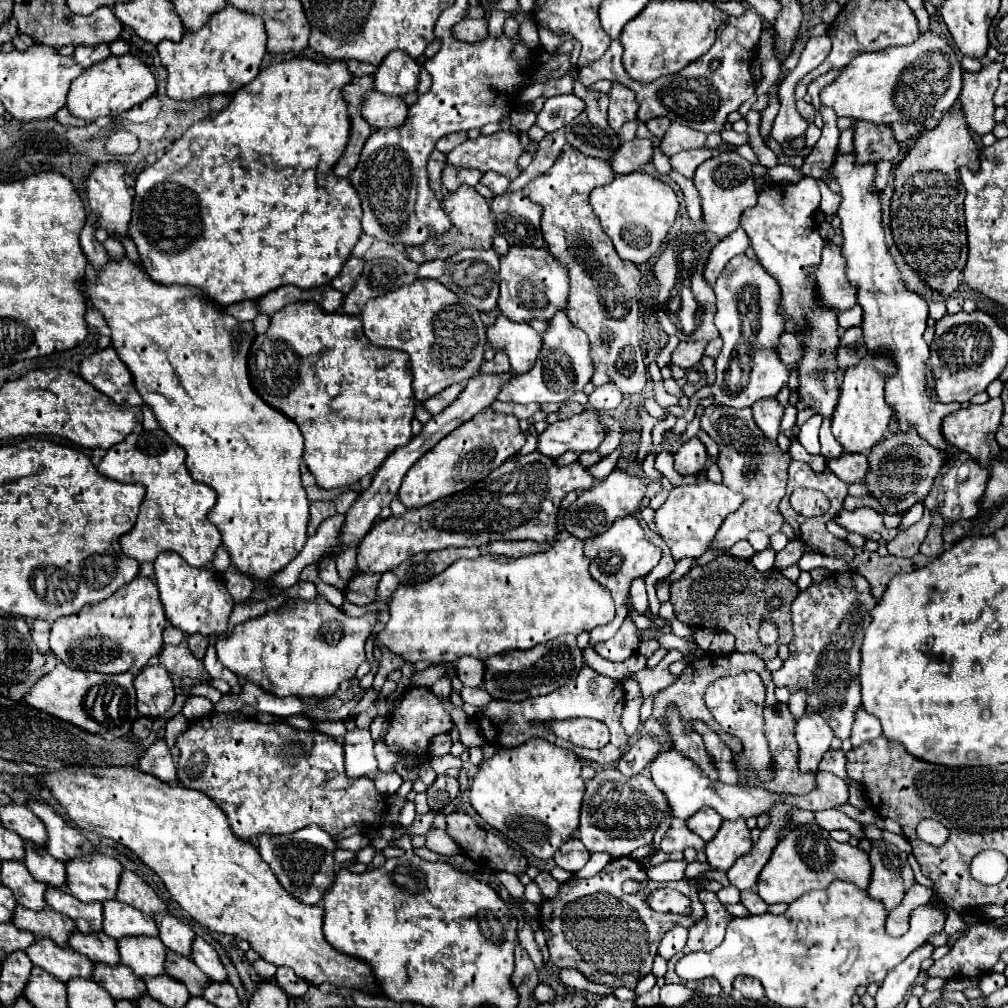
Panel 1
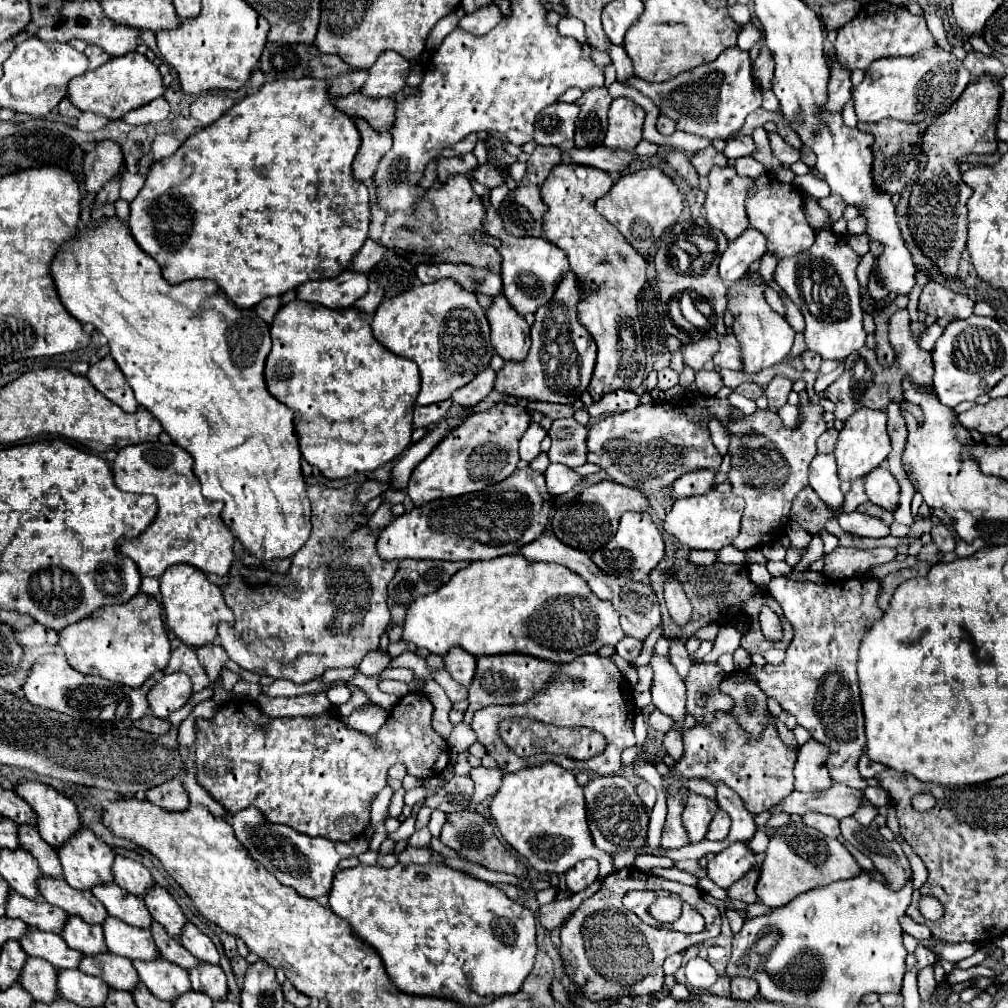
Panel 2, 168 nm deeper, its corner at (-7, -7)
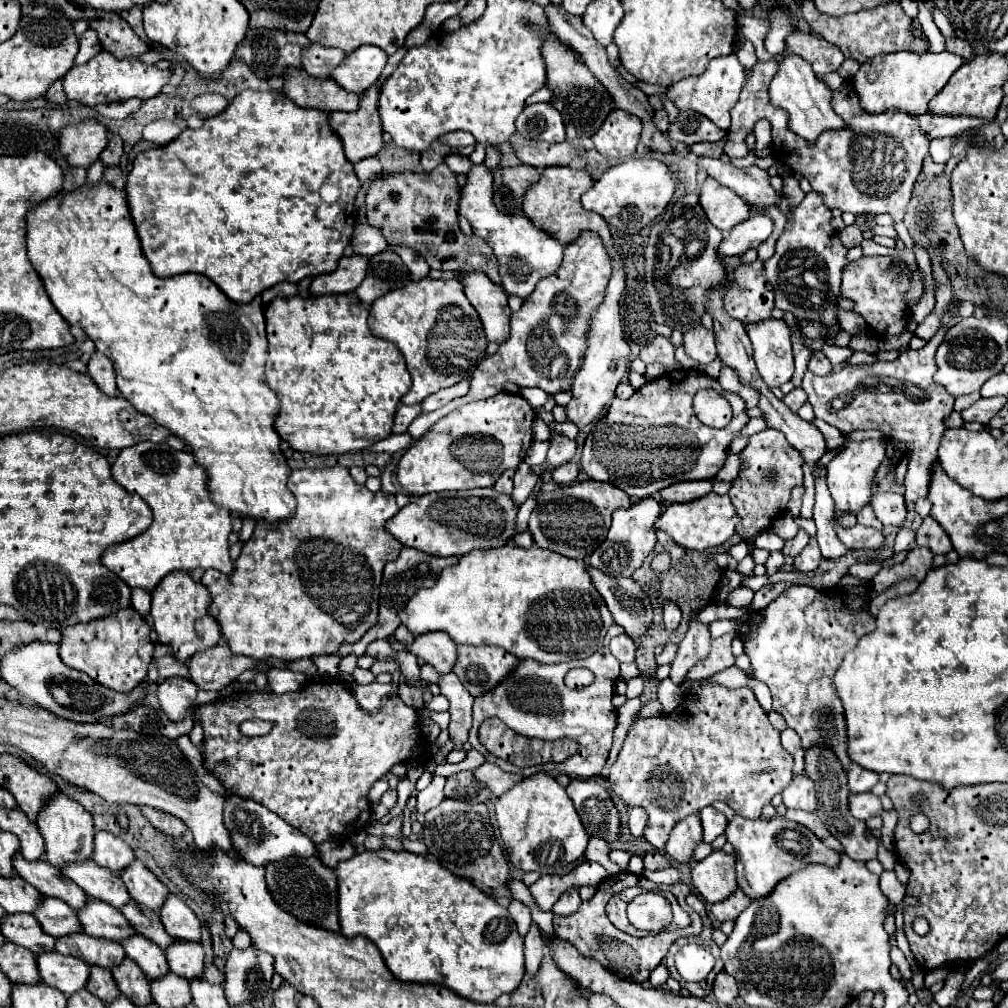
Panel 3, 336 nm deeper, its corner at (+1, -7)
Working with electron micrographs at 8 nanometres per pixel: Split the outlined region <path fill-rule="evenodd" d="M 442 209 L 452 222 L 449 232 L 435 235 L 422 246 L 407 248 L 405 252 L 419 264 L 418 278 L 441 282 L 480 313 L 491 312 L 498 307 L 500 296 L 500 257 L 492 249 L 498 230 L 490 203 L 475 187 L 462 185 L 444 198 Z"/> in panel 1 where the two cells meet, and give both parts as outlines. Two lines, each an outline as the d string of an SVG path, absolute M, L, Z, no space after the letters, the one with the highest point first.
M462 185L459 190L449 193L442 201L442 209L452 222L452 228L446 234L429 238L422 246L407 248L408 258L419 265L432 260L446 260L465 249L490 250L498 234L494 214L490 203L475 190L475 187Z
M465 249L461 252L447 258L446 260L432 260L421 263L416 272L420 279L431 279L441 282L451 292L461 298L477 311L491 312L498 307L498 298L500 296L500 257L493 249L477 250Z

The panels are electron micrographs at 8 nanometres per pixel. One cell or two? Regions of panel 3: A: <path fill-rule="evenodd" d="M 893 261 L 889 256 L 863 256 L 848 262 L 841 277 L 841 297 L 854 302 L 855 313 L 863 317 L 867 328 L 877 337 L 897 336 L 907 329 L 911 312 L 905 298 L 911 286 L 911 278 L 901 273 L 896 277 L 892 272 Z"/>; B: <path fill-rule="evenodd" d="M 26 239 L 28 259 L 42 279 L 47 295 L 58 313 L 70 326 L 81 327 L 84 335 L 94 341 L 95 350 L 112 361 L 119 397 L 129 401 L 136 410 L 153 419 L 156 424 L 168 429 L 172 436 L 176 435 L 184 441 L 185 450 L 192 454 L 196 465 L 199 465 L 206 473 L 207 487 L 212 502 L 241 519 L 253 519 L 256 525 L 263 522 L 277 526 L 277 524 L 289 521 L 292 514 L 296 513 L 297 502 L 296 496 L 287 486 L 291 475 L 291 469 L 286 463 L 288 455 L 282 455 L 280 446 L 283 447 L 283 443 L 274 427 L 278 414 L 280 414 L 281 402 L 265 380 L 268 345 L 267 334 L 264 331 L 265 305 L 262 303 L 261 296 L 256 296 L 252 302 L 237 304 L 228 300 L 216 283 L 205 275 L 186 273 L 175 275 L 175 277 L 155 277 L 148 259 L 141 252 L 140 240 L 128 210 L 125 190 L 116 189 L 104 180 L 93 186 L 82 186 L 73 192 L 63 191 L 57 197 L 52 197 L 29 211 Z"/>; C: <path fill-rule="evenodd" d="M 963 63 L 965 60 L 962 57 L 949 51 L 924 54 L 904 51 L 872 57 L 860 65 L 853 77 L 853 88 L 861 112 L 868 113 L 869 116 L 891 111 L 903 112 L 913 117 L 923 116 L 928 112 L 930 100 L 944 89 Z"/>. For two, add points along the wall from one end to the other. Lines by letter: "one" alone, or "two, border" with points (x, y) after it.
A: one
B: one
C: one

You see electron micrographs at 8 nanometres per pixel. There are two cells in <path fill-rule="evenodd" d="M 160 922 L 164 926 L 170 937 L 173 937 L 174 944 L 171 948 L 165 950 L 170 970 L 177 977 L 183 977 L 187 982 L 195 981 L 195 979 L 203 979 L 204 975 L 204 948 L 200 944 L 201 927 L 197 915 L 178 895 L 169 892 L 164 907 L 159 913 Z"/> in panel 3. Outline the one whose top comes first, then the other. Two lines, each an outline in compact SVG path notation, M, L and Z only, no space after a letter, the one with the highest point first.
M169 892L159 913L160 922L173 940L200 944L201 927L197 915L178 895Z
M174 940L171 948L165 950L170 970L187 982L203 979L205 952L201 944L185 944Z

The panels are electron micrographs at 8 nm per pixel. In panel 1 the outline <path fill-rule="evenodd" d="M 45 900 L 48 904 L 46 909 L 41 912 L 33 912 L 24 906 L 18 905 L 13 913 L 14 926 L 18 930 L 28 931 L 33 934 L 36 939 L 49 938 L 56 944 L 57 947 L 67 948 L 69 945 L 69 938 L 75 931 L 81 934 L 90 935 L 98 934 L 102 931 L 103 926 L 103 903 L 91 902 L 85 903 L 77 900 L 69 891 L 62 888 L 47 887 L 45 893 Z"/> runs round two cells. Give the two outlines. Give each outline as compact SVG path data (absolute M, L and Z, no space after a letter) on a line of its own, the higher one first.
M51 886L47 887L45 900L48 907L73 920L81 934L98 934L102 931L103 903L81 902L64 887L52 888Z
M18 905L14 910L12 923L18 930L28 931L36 939L49 938L61 948L67 948L69 938L75 931L78 931L73 920L64 914L55 912L51 907L41 912L33 912L33 910Z

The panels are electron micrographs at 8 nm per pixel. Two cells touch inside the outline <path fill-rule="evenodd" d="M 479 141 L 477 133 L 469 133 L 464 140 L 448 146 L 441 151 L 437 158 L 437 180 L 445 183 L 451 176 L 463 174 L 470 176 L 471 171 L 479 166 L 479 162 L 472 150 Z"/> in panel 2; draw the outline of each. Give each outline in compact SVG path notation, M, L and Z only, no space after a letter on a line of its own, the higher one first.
M469 133L464 140L457 141L455 145L448 146L441 151L441 157L460 157L471 153L479 141L477 133Z
M466 153L460 157L441 157L437 158L437 180L445 183L451 176L463 174L470 176L471 171L479 166L479 162L474 154Z

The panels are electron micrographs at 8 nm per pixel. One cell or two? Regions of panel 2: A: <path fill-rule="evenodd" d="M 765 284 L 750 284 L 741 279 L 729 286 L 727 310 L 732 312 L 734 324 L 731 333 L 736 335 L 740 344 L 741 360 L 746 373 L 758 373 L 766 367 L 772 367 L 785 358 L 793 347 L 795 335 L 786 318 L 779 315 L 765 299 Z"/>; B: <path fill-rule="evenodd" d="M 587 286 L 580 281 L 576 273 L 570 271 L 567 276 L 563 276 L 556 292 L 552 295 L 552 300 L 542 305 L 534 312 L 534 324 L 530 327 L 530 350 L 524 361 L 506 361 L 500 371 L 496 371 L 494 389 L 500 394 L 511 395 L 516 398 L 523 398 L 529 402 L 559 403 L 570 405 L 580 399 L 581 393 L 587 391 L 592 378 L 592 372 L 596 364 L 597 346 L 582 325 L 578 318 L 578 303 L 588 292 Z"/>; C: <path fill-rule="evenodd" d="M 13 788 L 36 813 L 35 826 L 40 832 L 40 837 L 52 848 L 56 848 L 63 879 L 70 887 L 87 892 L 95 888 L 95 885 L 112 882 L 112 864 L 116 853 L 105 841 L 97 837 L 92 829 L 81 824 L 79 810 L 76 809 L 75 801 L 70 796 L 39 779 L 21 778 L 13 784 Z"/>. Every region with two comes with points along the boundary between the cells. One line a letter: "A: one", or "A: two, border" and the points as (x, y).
A: one
B: one
C: two, border (81, 824), (78, 831), (56, 848)

